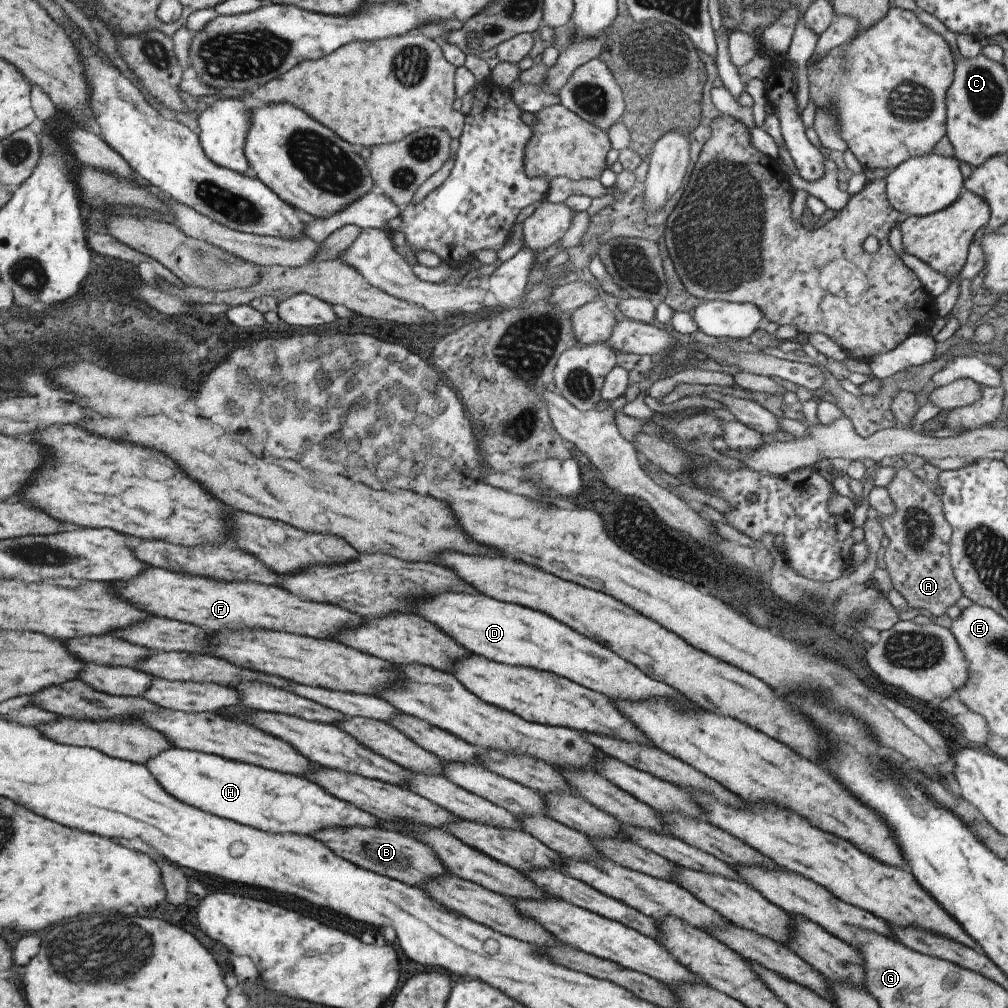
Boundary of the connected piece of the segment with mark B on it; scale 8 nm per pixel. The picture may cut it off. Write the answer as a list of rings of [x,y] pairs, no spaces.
[[[333,827],[319,831],[313,838],[326,844],[327,848],[330,848],[337,856],[343,857],[362,869],[385,875],[406,885],[421,887],[431,879],[442,877],[447,872],[430,846],[395,829]]]

